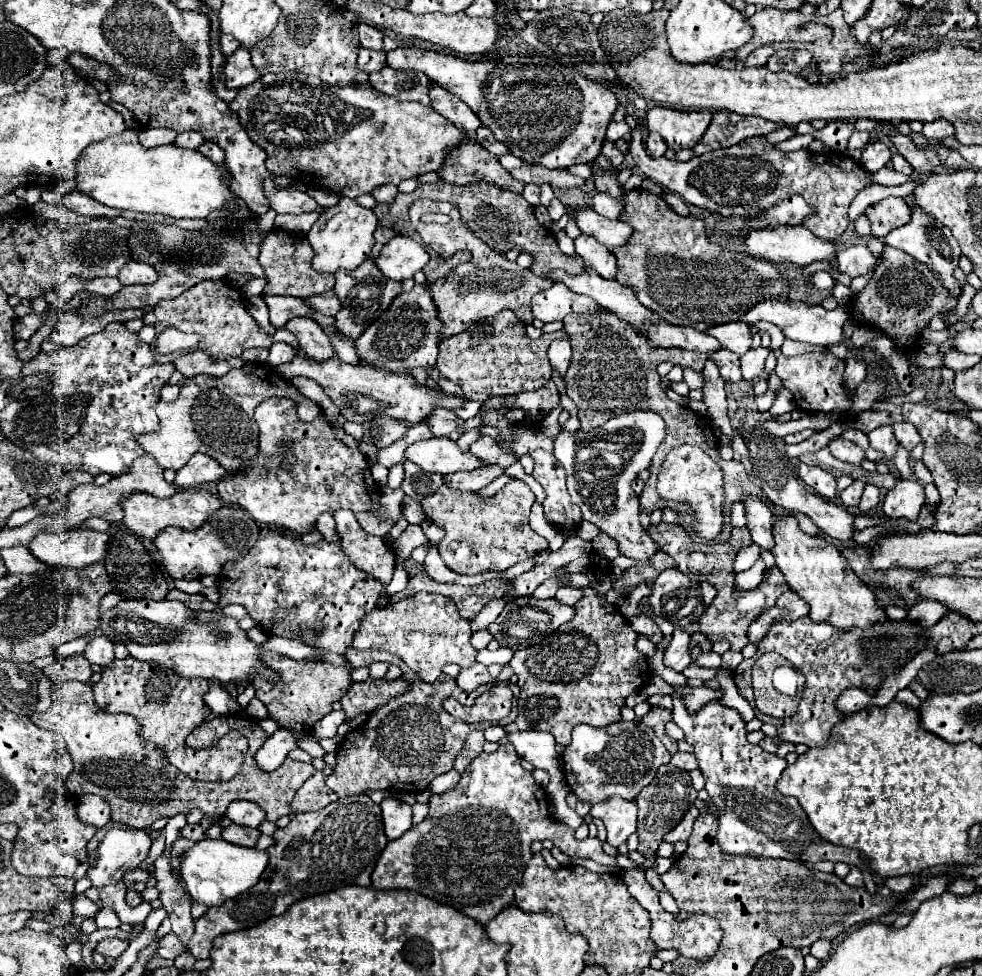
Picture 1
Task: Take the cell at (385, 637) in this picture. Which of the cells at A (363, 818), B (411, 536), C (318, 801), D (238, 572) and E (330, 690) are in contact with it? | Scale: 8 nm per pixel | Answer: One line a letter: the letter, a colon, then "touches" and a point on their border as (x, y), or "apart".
A: apart
B: apart
C: apart
D: touches (360, 623)
E: apart

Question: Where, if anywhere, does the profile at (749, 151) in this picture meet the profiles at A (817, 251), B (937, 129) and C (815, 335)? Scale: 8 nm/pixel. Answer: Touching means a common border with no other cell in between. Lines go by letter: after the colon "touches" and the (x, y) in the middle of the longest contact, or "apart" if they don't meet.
A: touches (816, 235)
B: apart
C: apart

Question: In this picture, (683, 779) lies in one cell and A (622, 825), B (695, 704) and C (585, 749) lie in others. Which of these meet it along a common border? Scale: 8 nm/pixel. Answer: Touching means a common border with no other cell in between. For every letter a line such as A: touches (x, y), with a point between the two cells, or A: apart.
A: touches (637, 814)
B: apart
C: touches (652, 779)

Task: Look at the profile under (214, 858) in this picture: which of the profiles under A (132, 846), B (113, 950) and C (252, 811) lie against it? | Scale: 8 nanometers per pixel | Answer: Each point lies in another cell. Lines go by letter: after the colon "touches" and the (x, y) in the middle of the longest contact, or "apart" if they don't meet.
A: apart
B: apart
C: apart

